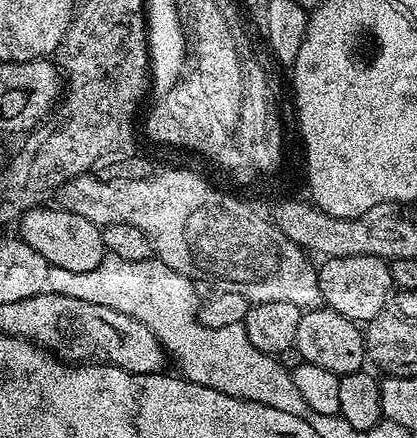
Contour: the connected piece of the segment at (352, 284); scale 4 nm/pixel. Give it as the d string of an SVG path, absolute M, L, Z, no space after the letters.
M373 255L326 257L317 266L317 279L319 280L319 292L321 293L322 303L328 309L339 312L343 316L347 316L347 320L358 324L370 322L372 318L383 313L386 309L385 301L388 298L390 301L391 295L395 290L391 280L391 272L389 271L389 262L382 258L376 258Z

